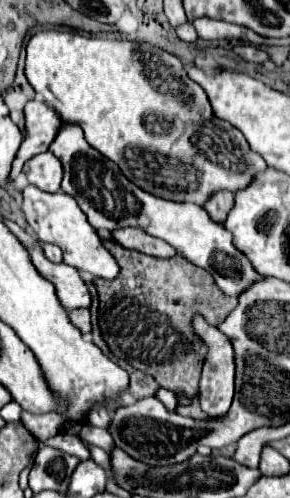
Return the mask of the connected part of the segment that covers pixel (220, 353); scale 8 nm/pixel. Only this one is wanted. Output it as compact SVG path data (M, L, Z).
M195 316L193 328L203 338L203 342L209 346L197 398L199 398L203 412L207 412L211 418L219 418L219 416L227 414L231 400L233 400L233 394L235 394L235 352L233 352L233 344L219 328L209 326L201 316Z

